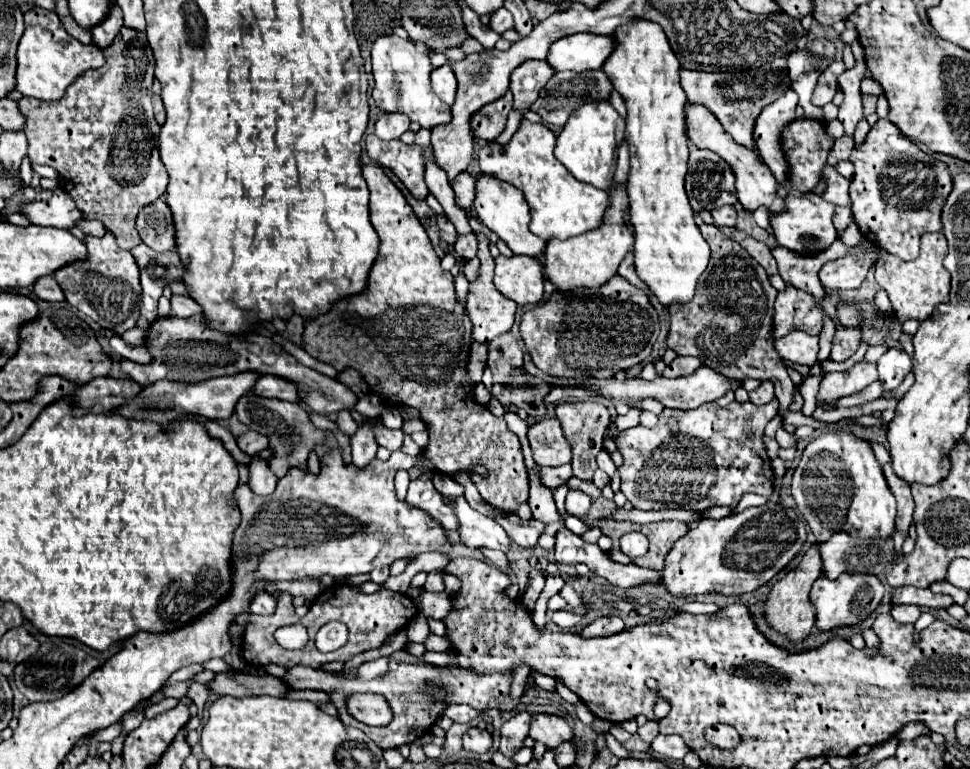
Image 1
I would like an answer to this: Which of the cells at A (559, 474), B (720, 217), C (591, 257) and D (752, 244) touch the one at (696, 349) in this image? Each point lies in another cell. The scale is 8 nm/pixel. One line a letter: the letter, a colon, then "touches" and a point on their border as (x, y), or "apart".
A: apart
B: touches (719, 226)
C: apart
D: touches (754, 259)

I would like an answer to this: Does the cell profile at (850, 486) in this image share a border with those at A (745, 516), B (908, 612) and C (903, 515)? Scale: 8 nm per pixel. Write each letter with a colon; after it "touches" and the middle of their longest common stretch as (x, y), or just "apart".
A: touches (800, 514)
B: apart
C: touches (892, 494)

